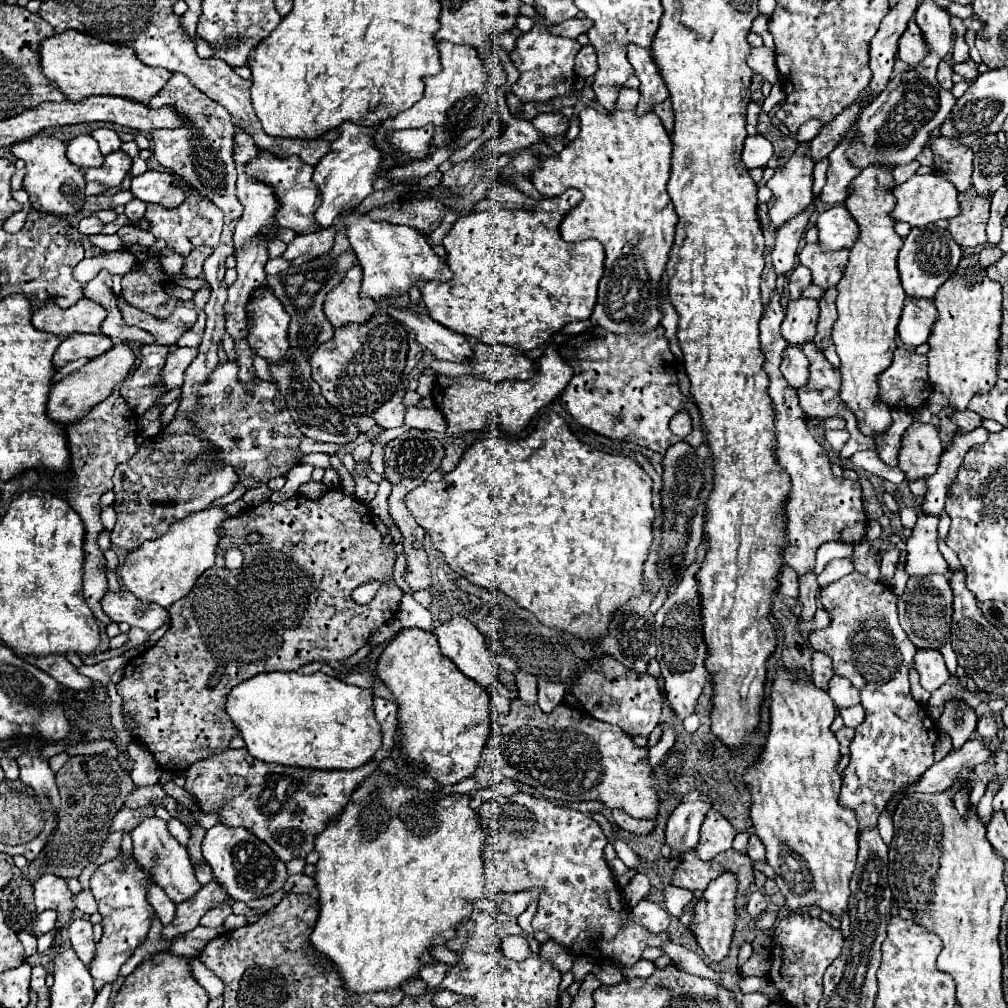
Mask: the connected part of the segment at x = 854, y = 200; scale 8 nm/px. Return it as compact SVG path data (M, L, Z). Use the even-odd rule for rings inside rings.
M867 167L851 183L851 197L845 201L845 207L855 217L861 233L857 243L851 247L847 269L837 285L839 319L833 327L833 343L841 359L841 399L855 413L863 435L883 433L891 425L889 407L885 403L875 403L879 391L877 375L891 365L891 357L897 347L895 337L899 315L905 303L905 291L897 273L897 253L903 239L895 233L895 221L889 215L895 207L891 187L893 177L889 167Z

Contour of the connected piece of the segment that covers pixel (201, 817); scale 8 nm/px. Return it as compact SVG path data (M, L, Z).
M197 810L193 813L193 816L196 823L201 825L205 830L219 823L219 815L217 813L205 814L201 810Z

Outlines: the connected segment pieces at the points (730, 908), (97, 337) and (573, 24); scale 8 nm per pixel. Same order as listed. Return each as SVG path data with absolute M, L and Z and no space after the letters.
M723 873L715 881L709 883L709 887L703 893L703 899L699 899L695 907L695 919L691 925L691 931L697 935L697 941L703 949L703 953L709 957L709 961L719 963L727 957L729 945L731 945L731 935L735 927L737 911L735 911L735 875L733 873Z
M75 333L63 339L59 349L55 351L55 367L63 367L69 361L79 357L99 357L113 347L111 339L103 333Z
M583 17L583 19L567 19L563 23L557 23L557 25L551 25L551 35L559 35L559 37L569 37L569 39L575 39L577 35L581 33L587 33L587 29L591 27L591 19Z

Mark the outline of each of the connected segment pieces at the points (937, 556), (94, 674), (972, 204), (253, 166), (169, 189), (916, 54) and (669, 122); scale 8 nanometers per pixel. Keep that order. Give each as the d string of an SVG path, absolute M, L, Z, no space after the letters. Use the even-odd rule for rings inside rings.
M919 513L917 525L913 527L913 535L905 541L907 545L905 573L909 577L947 573L949 567L937 549L937 523L939 523L939 517Z
M121 655L112 659L99 662L95 665L82 665L78 668L78 671L96 681L103 686L111 682L111 676L116 670L124 667L130 659Z
M971 187L965 193L959 193L961 213L949 221L949 231L961 247L981 247L987 243L985 225L989 221L991 197L977 195Z
M259 149L257 157L253 157L249 163L245 163L247 177L271 185L271 189L277 195L279 209L277 209L277 225L293 229L299 235L309 235L313 231L321 231L321 227L315 223L315 209L319 205L319 187L313 183L313 167L303 163L301 159L277 159L277 155L271 155L269 151Z
M149 169L143 175L131 179L131 193L145 203L157 203L157 205L163 205L163 207L177 207L179 203L183 203L183 197L191 195L191 189L187 185L181 187L179 181L183 183L183 179L179 179L173 171L151 171Z
M911 19L907 25L907 31L899 39L899 53L897 53L905 63L915 65L927 55L927 45L923 43L923 33L919 31L919 25Z
M665 99L663 103L657 103L657 105L653 107L653 111L655 111L655 113L657 113L657 117L663 121L663 125L665 125L667 133L671 135L671 131L673 131L673 121L675 121L671 99Z

